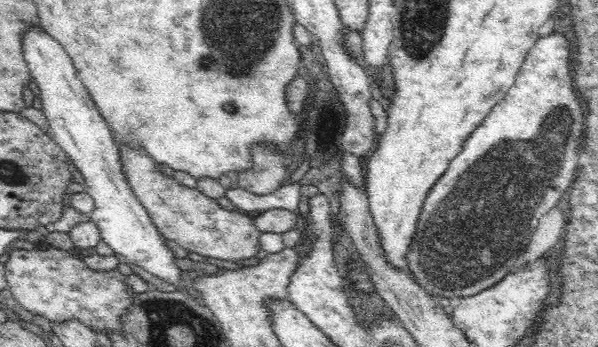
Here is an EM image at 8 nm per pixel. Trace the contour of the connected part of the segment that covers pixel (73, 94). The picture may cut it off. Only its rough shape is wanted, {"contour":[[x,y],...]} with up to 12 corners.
{"contour":[[37,25],[25,61],[55,142],[89,177],[114,253],[175,285],[169,248],[71,57]]}

